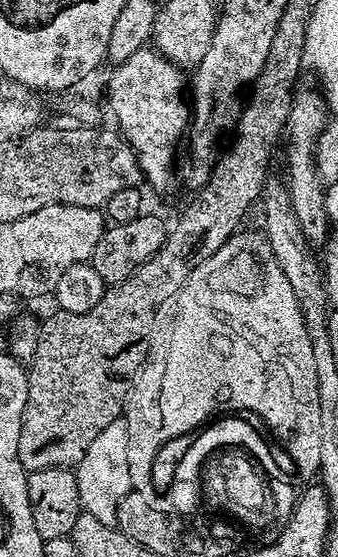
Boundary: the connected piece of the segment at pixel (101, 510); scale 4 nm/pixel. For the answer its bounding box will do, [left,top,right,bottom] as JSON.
[76,417,132,526]

